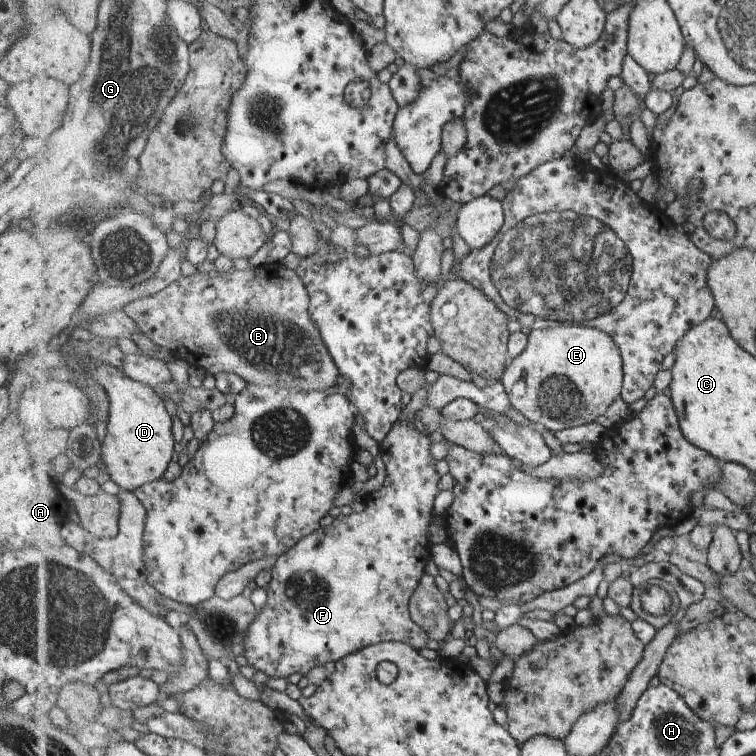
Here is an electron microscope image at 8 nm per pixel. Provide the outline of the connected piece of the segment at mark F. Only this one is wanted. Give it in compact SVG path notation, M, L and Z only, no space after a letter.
M397 421L385 437L385 440L379 444L379 455L386 471L383 486L368 496L362 496L365 501L365 508L360 513L351 513L350 515L339 514L331 525L318 528L315 532L305 536L291 550L288 550L276 559L275 564L271 568L272 579L266 587L266 603L262 606L257 618L255 618L255 622L251 624L251 628L247 632L247 638L245 638L244 657L246 657L248 665L253 666L257 671L265 672L271 678L287 679L291 674L307 676L315 666L323 666L327 662L336 663L351 653L359 652L369 645L379 644L380 642L399 641L410 644L417 650L427 648L430 636L413 620L410 614L410 600L425 574L425 568L427 568L429 560L432 559L429 526L434 514L433 504L435 504L435 498L441 492L439 490L439 479L441 476L435 470L437 460L431 454L431 444L429 435L425 434L425 432L419 432L412 422Z

